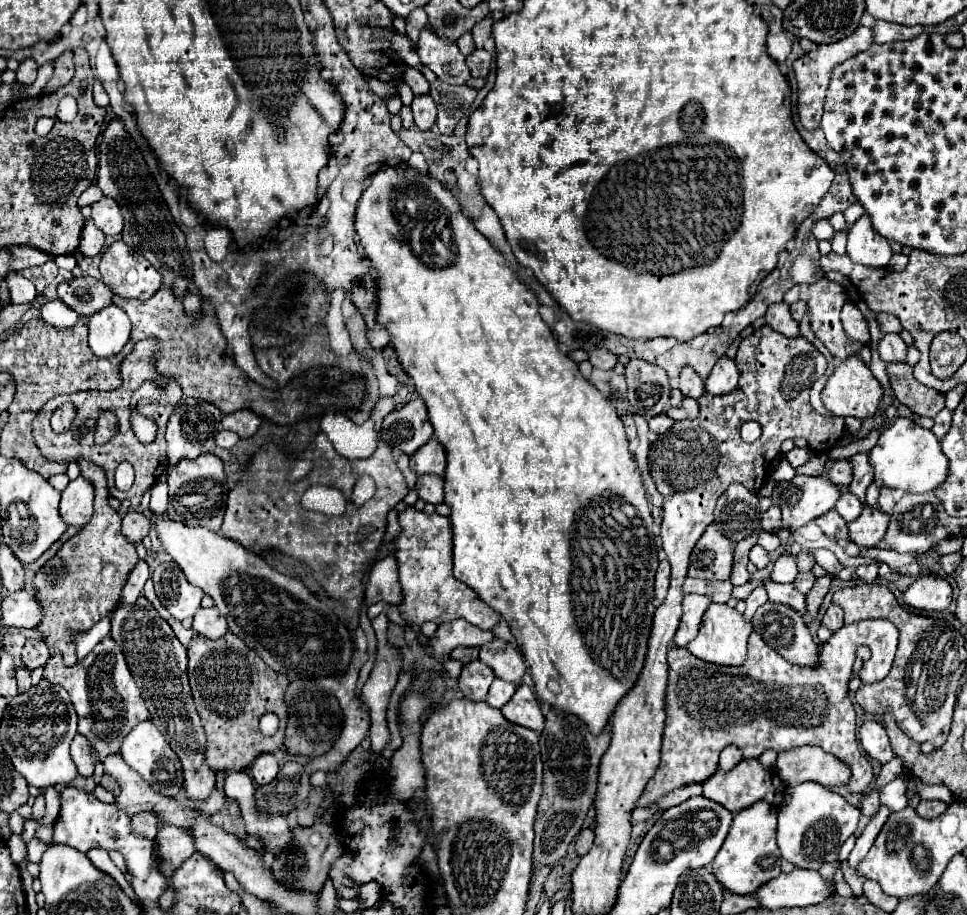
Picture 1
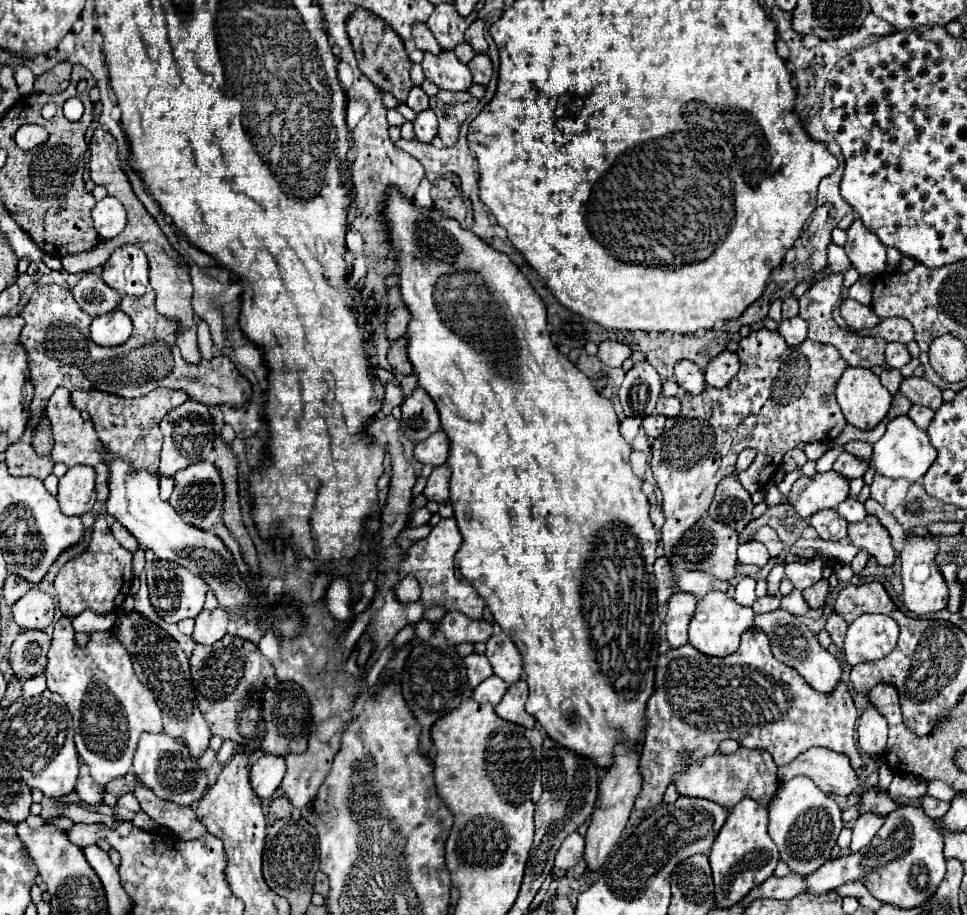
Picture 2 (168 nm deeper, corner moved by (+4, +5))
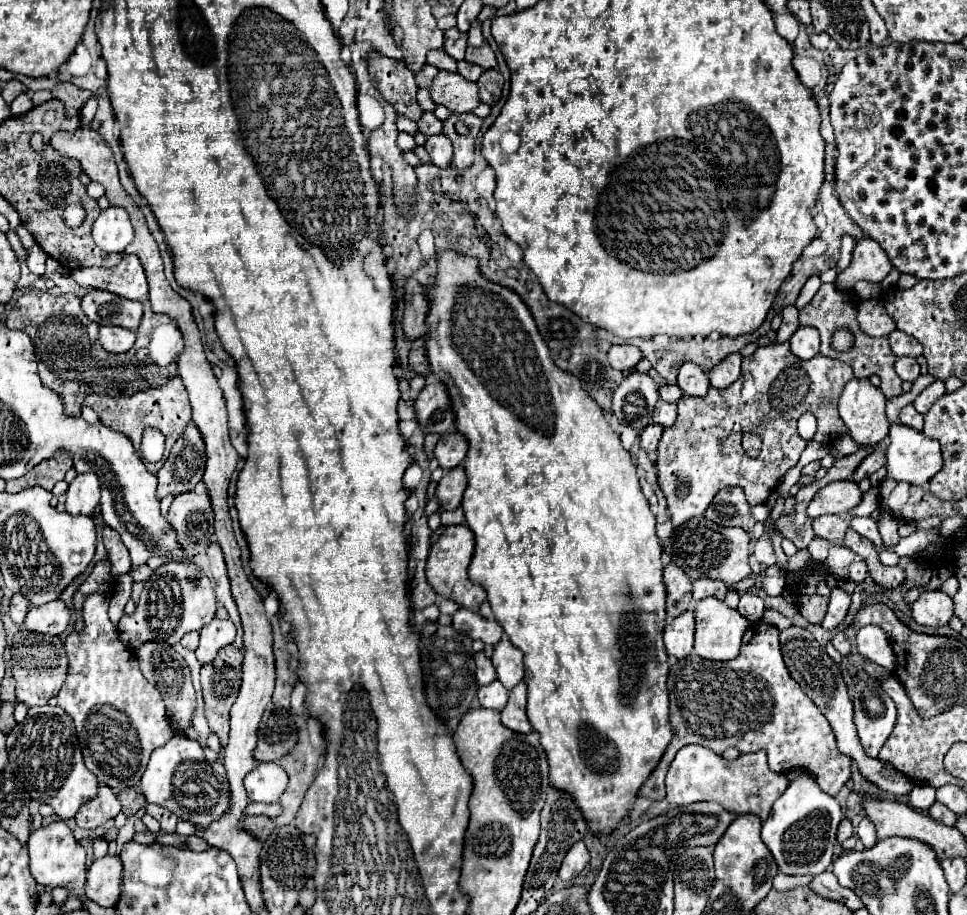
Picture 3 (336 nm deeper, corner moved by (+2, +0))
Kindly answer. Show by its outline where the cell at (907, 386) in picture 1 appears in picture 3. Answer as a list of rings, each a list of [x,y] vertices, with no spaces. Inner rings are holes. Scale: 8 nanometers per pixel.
[[[934,381],[932,385],[928,385],[928,387],[914,399],[912,405],[916,407],[918,413],[926,415],[928,409],[932,407],[932,403],[934,403],[938,397],[942,397],[942,395],[944,395],[944,383],[942,383],[942,381]]]

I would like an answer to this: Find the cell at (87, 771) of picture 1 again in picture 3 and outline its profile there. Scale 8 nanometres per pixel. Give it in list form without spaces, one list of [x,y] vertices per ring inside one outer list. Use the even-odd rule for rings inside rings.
[[[100,785],[98,797],[82,805],[82,809],[74,815],[74,819],[76,825],[82,829],[96,829],[114,819],[118,813],[120,813],[120,801],[116,799],[114,791],[110,791],[110,787],[106,785]]]

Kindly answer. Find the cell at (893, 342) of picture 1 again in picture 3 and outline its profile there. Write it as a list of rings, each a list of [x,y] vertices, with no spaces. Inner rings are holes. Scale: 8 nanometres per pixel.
[[[900,357],[896,361],[896,373],[902,381],[916,381],[920,377],[920,365],[912,357]]]

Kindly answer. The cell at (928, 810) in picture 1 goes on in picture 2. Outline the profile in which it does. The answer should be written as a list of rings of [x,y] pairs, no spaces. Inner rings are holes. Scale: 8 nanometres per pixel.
[[[924,796],[922,798],[922,810],[930,816],[930,818],[940,818],[944,816],[944,812],[950,808],[950,802],[940,802],[936,798],[930,798],[930,796]]]

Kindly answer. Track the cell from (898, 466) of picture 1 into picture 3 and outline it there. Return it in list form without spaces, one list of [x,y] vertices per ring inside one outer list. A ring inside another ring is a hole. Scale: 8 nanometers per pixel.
[[[900,423],[890,427],[890,445],[886,449],[886,467],[888,467],[888,475],[896,481],[906,481],[912,485],[924,485],[928,483],[944,465],[942,459],[942,451],[940,451],[940,443],[926,437],[922,431],[904,427]]]

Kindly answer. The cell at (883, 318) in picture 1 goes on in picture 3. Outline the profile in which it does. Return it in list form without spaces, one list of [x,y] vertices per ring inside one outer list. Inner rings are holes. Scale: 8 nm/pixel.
[[[892,331],[890,335],[888,335],[888,339],[890,339],[890,345],[892,345],[892,351],[898,355],[898,357],[918,357],[918,355],[922,355],[922,345],[914,339],[914,337],[910,337],[910,335],[906,335],[906,333],[902,333],[902,331]]]

